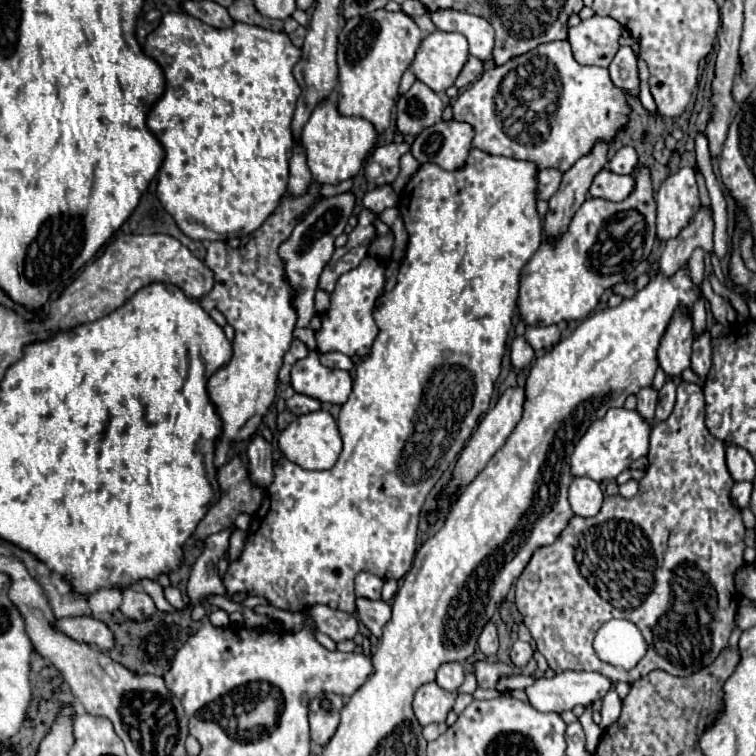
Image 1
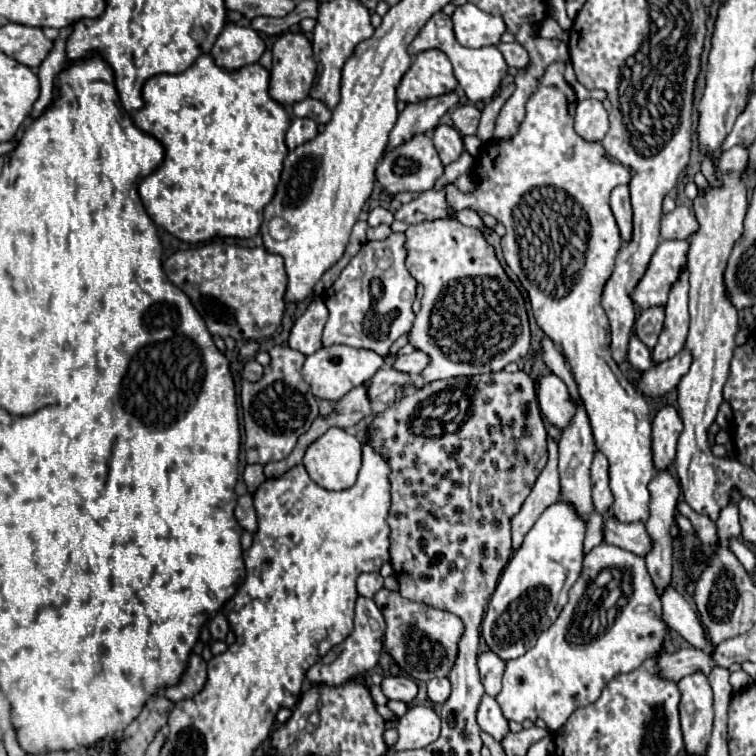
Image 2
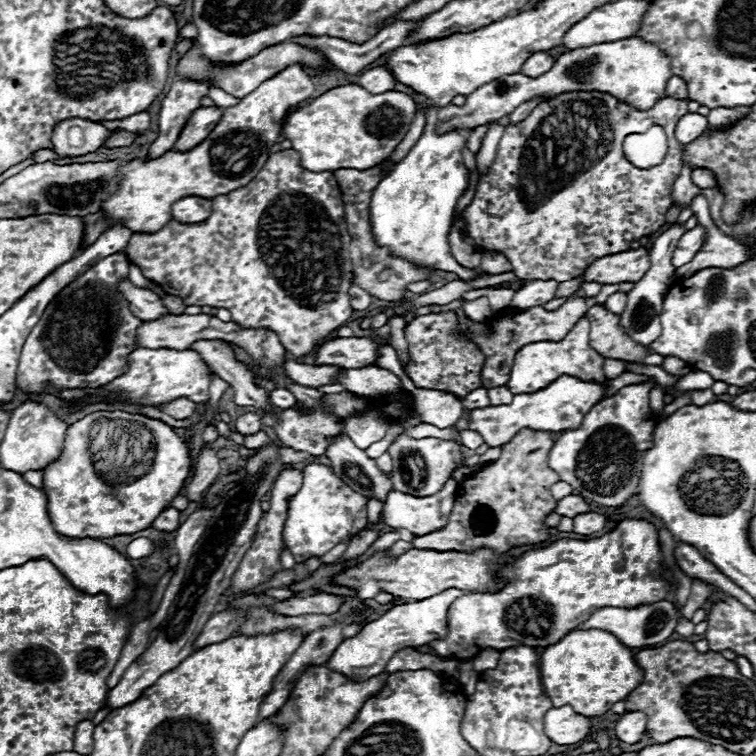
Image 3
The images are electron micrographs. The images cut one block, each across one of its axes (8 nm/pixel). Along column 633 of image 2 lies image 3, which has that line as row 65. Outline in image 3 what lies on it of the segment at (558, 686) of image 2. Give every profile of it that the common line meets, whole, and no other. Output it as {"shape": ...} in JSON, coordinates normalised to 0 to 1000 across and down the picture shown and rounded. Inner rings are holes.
{"shape":[[[836,48],[836,50],[825,50],[815,56],[794,56],[783,61],[770,61],[770,63],[751,66],[749,71],[738,74],[728,95],[712,103],[698,103],[690,98],[669,98],[627,119],[616,130],[616,140],[579,143],[582,175],[590,175],[595,169],[622,172],[627,167],[677,151],[680,143],[685,143],[693,135],[701,135],[704,130],[728,132],[749,122],[802,122],[817,130],[820,135],[831,138],[833,143],[860,146],[873,130],[881,127],[881,108],[886,106],[886,101],[889,101],[889,93],[886,93],[884,71],[868,63],[865,58],[852,56],[849,50]]]}

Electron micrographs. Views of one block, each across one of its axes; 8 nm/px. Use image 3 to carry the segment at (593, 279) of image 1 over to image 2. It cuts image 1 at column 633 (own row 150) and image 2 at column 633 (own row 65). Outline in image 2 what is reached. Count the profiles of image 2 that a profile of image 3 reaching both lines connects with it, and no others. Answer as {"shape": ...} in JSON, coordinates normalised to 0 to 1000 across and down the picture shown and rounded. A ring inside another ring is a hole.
{"shape":[[[876,317],[860,344],[852,368],[844,373],[836,397],[847,407],[881,405],[881,389],[907,354],[910,317]]]}

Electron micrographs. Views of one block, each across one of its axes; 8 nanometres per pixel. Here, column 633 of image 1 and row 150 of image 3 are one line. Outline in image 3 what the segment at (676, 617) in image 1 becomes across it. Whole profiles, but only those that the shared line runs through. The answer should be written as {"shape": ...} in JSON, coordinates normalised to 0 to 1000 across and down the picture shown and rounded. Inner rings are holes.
{"shape":[[[751,122],[735,130],[728,130],[722,135],[714,135],[701,151],[698,156],[693,156],[688,164],[683,167],[669,167],[667,180],[659,190],[659,204],[653,217],[648,220],[648,228],[643,233],[635,235],[632,246],[630,246],[630,257],[622,267],[622,272],[611,280],[611,288],[616,294],[616,304],[622,310],[622,315],[627,317],[630,325],[635,325],[638,331],[656,331],[664,333],[675,349],[677,357],[685,368],[690,370],[738,370],[738,373],[749,373],[757,370],[767,362],[775,360],[775,354],[804,336],[815,336],[815,333],[825,333],[828,328],[833,328],[836,317],[844,317],[849,312],[860,312],[868,304],[873,304],[881,296],[881,280],[889,272],[889,246],[894,241],[894,235],[899,233],[899,222],[902,222],[902,190],[897,190],[897,185],[892,183],[892,169],[897,164],[897,159],[910,148],[910,132],[894,132],[894,130],[876,130],[870,132],[870,138],[865,143],[860,143],[860,148],[844,148],[817,132],[812,132],[810,127],[802,127],[796,122]],[[860,164],[876,164],[876,169],[881,169],[881,180],[886,180],[886,201],[881,201],[881,212],[865,222],[857,225],[847,225],[839,222],[836,217],[828,217],[828,209],[823,206],[823,185],[833,177],[833,175],[852,175],[854,169],[860,169]]]}

